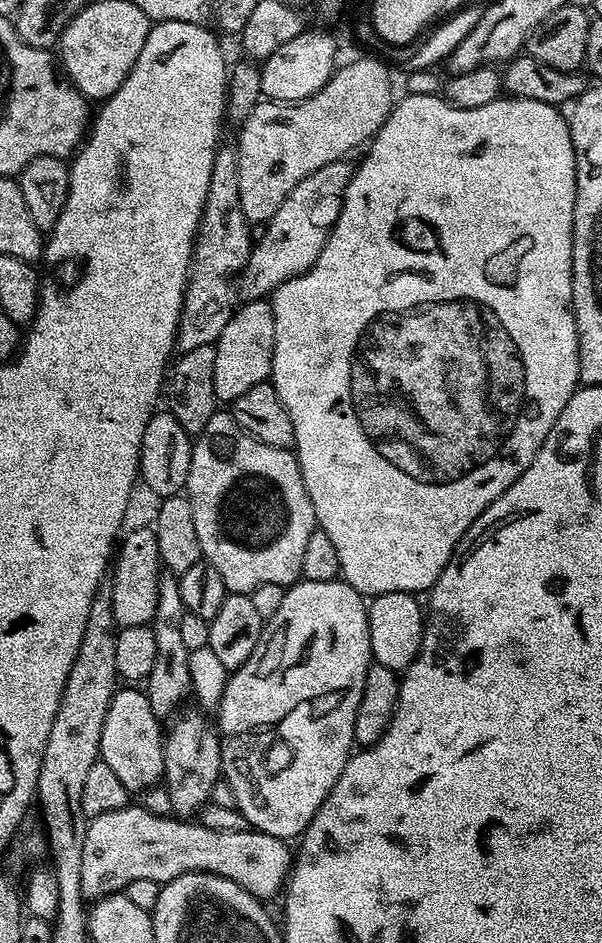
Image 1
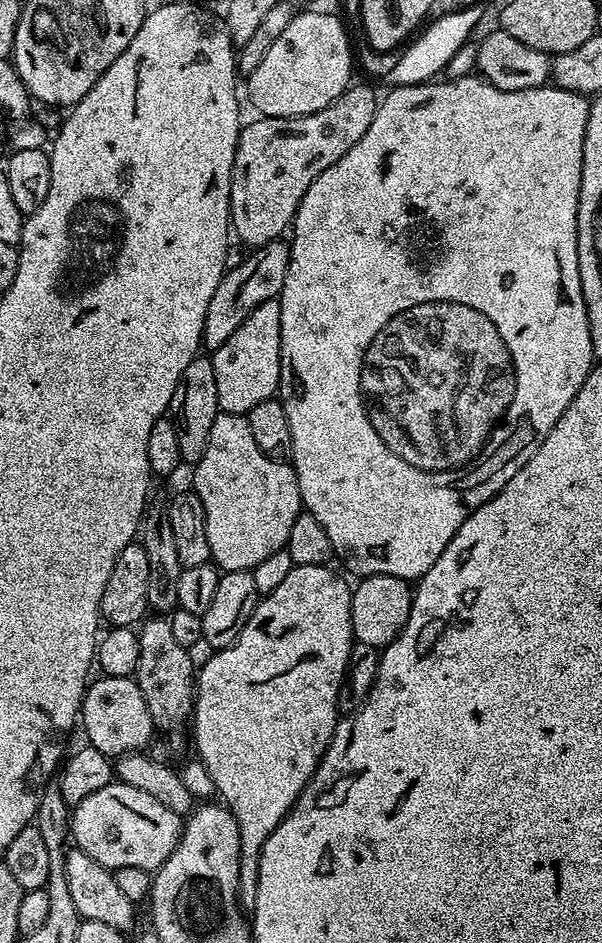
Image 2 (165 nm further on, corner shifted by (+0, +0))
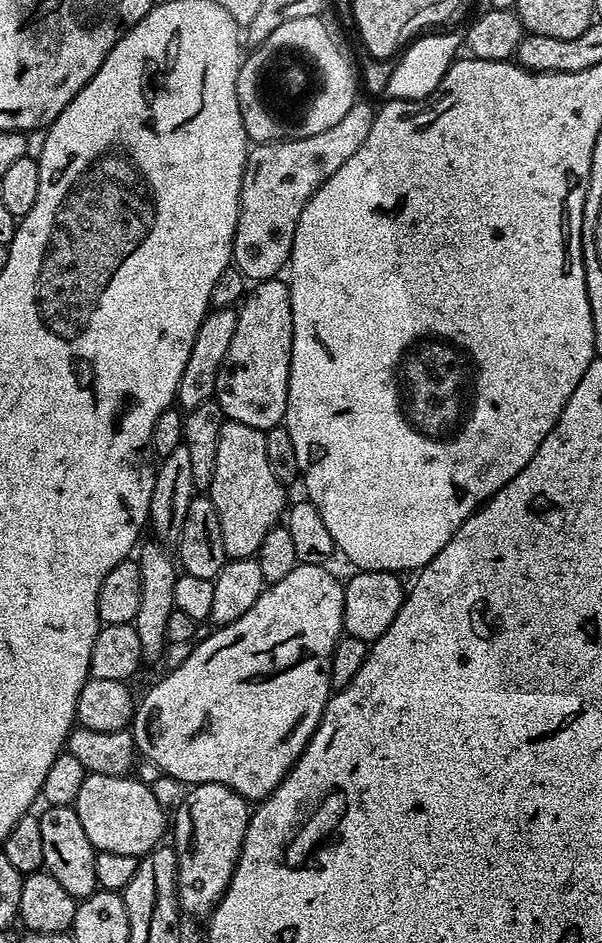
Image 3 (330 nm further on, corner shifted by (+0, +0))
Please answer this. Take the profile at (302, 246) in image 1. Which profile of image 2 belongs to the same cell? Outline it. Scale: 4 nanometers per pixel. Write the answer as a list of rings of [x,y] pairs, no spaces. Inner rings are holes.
[[[283,239],[271,240],[261,248],[249,251],[248,257],[241,264],[233,263],[225,271],[218,282],[218,290],[210,297],[210,306],[206,306],[206,322],[204,323],[203,347],[215,350],[242,326],[244,319],[254,310],[254,306],[262,306],[262,302],[275,300],[280,295],[282,286],[286,282],[288,269],[289,245]]]

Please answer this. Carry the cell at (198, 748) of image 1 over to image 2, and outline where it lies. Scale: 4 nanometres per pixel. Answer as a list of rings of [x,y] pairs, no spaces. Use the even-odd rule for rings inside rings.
[[[149,615],[139,625],[138,666],[134,679],[142,690],[142,698],[146,698],[146,706],[150,710],[153,725],[168,735],[168,744],[174,751],[182,751],[184,740],[186,744],[186,729],[194,711],[198,668],[192,662],[191,651],[174,639],[174,634],[170,631],[170,619],[163,615]]]

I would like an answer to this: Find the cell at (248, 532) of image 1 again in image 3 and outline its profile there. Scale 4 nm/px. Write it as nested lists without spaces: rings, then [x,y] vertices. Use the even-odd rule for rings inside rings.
[[[225,419],[218,434],[218,458],[214,458],[214,478],[210,499],[218,510],[222,522],[222,546],[228,560],[255,557],[262,538],[281,523],[286,512],[285,485],[274,478],[270,462],[266,459],[266,438],[254,426]]]

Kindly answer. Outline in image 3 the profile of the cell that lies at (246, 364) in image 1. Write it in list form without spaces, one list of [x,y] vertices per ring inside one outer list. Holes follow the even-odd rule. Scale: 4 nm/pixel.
[[[280,278],[253,283],[238,305],[234,338],[230,338],[230,350],[216,379],[214,399],[227,419],[254,426],[263,433],[283,425],[293,334],[287,283]]]

